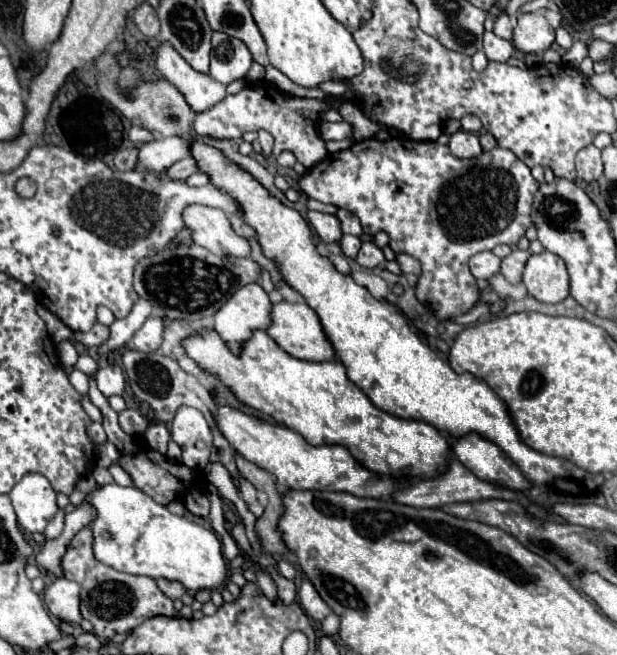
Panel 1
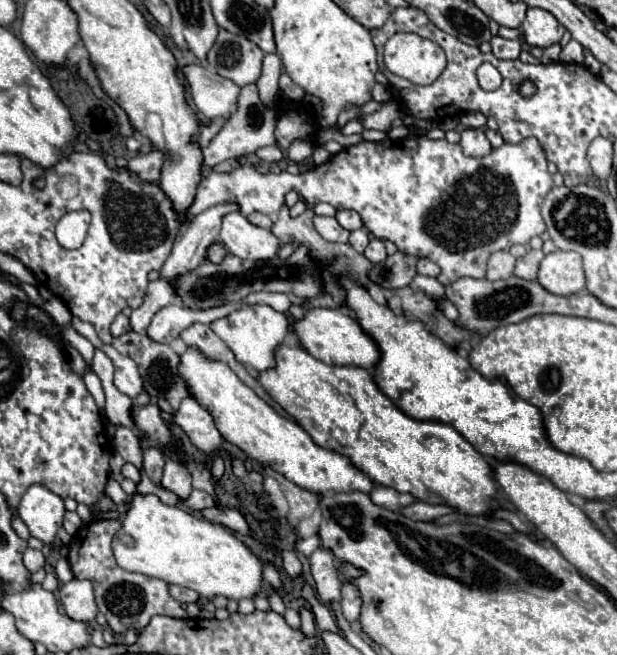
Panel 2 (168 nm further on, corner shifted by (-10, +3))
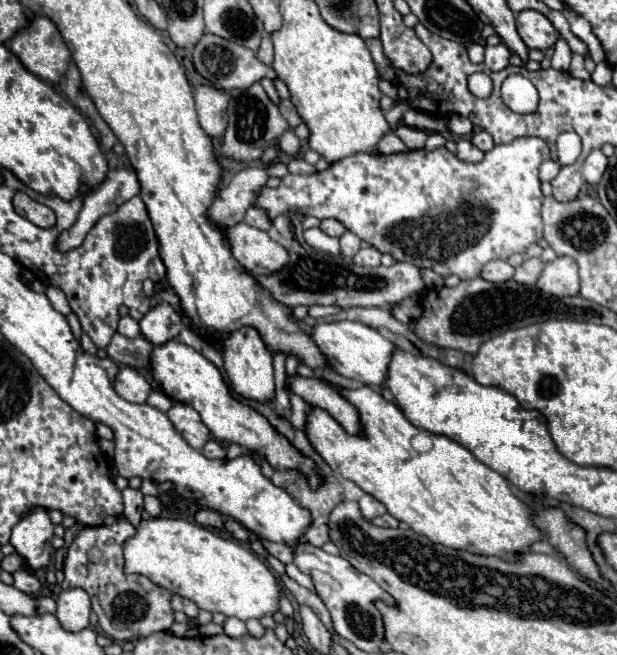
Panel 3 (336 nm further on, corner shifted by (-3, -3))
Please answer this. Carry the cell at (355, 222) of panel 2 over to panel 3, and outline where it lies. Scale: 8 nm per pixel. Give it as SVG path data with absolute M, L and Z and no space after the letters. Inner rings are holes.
M324 219L322 225L320 225L320 229L322 229L326 235L332 235L332 237L340 237L340 235L344 235L344 231L346 231L346 227L344 227L340 221L336 221L336 219Z

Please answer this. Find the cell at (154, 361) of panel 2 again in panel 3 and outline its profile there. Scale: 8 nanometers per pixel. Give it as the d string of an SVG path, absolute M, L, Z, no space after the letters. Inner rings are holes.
M116 333L112 337L112 347L108 345L108 357L112 357L112 361L134 367L134 369L150 369L150 355L152 355L154 345L150 341L146 341L144 337L134 337L128 339L120 333Z

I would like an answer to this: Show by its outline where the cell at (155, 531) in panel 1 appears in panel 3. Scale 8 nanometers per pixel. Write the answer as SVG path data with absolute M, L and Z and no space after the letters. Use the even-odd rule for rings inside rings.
M142 519L136 533L124 543L124 571L144 575L170 593L194 601L200 609L220 611L242 621L278 611L278 597L282 593L272 571L244 543L184 519Z

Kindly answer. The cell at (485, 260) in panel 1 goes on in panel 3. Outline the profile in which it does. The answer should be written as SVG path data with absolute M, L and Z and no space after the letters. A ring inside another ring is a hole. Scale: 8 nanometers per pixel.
M496 259L496 261L490 261L490 263L484 265L480 277L484 281L490 281L490 283L502 283L502 281L512 279L512 275L514 275L514 267L508 265L506 261Z

